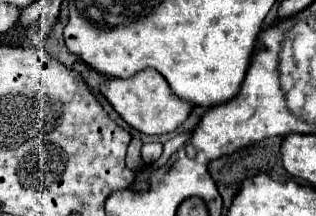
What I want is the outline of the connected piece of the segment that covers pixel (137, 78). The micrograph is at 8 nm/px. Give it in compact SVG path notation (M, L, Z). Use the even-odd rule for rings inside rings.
M140 70L130 78L108 78L100 92L112 104L112 108L124 118L126 124L136 128L146 136L160 136L174 132L190 114L192 106L180 100L168 86L168 82L158 74L158 70Z

